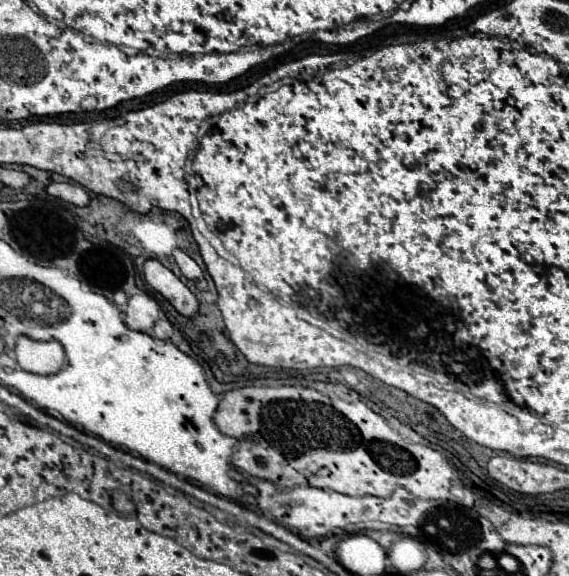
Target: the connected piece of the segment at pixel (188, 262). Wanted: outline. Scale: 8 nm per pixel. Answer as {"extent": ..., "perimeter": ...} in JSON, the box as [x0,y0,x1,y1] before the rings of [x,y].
{"extent":[173,250,203,280],"perimeter":[[[173,250],[173,260],[187,280],[199,280],[203,276],[203,270],[197,266],[197,262],[193,258],[189,258],[185,252]]]}

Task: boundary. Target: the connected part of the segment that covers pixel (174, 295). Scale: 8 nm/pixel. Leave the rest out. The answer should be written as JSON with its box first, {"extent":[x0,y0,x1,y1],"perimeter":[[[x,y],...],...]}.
{"extent":[143,260,199,318],"perimeter":[[[147,260],[143,272],[145,272],[147,284],[153,290],[161,292],[181,316],[193,318],[199,312],[199,302],[197,302],[195,294],[169,268],[165,268],[161,262]]]}

